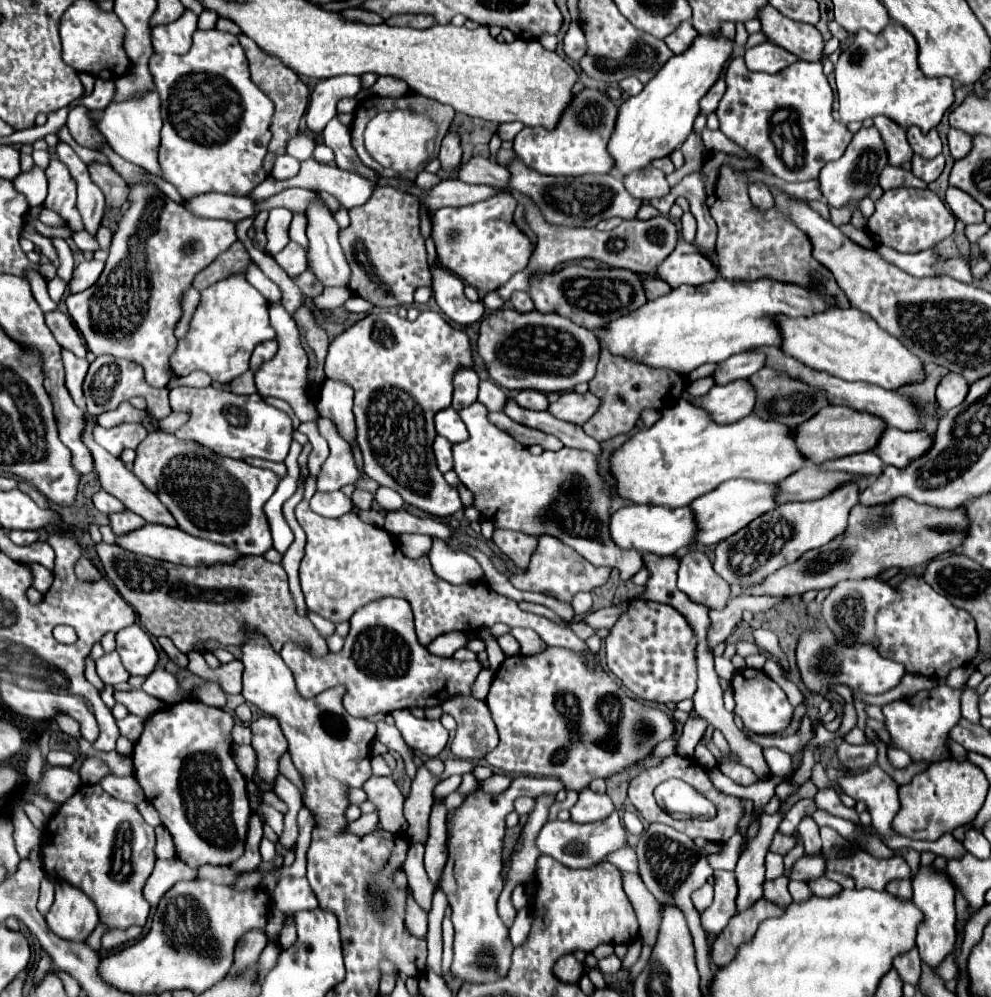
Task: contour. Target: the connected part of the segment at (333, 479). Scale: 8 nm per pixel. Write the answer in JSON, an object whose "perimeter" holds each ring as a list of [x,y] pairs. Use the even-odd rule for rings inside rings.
{"perimeter":[[[319,419],[319,431],[327,439],[331,455],[323,463],[323,467],[317,475],[317,491],[329,493],[329,491],[337,491],[337,489],[353,483],[359,489],[367,489],[367,491],[375,493],[379,485],[355,467],[351,447],[339,437],[339,433],[335,433],[335,427],[331,427],[329,421]]]}

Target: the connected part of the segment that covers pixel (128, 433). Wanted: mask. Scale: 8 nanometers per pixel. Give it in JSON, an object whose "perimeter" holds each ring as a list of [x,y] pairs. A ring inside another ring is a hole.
{"perimeter":[[[123,423],[113,429],[103,429],[95,425],[95,441],[107,449],[111,455],[121,455],[123,449],[137,449],[139,441],[147,437],[147,431],[139,423]]]}

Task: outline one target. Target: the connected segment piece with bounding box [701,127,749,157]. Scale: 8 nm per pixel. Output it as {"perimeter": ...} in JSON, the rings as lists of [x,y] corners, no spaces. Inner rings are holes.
{"perimeter":[[[705,127],[703,133],[701,133],[701,137],[703,137],[705,149],[707,149],[709,153],[713,153],[713,151],[723,151],[723,153],[739,155],[739,157],[749,157],[745,149],[739,149],[739,147],[737,147],[731,139],[727,139],[719,129],[717,129],[717,131],[711,131],[709,127]]]}

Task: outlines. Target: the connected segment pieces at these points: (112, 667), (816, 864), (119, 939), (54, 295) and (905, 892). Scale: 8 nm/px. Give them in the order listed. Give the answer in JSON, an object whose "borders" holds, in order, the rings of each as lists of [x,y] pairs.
{"borders":[[[[117,651],[105,653],[99,661],[97,661],[97,675],[101,677],[101,681],[105,685],[117,685],[117,683],[125,683],[129,679],[129,673],[125,671]]],[[[803,855],[795,863],[795,867],[791,871],[791,879],[805,881],[805,883],[811,881],[811,879],[817,879],[821,875],[825,875],[825,857],[823,855],[821,857],[807,857],[807,855]]],[[[129,927],[129,929],[111,929],[103,935],[103,949],[111,951],[129,941],[135,941],[143,933],[143,927]]],[[[55,275],[55,277],[49,281],[49,295],[51,295],[51,299],[53,299],[55,303],[59,303],[65,287],[67,287],[67,283],[65,283],[59,275]]],[[[897,879],[887,883],[887,891],[895,893],[897,897],[911,897],[913,889],[911,889],[911,881],[909,879]]]]}

